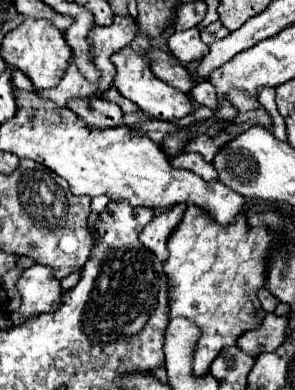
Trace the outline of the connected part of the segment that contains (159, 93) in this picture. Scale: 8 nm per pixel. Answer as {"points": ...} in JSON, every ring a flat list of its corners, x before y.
{"points":[[136,36,134,42,132,42,128,48,124,48,122,52,118,52,118,54,112,56,112,64,116,66,114,86,118,88,118,92,120,92,124,98,128,98,128,100,132,100,134,104,138,104,142,112,146,112,148,116,154,116,154,118,158,118,158,120,178,120,178,118,184,118,184,116,192,114,194,104,192,104,192,100,188,98,188,94,184,94,184,92,180,92,180,90,168,86,166,82,158,80,158,78,150,72,148,60,146,60,144,56,138,56,138,50,140,50,140,48,146,48,146,46,150,46,148,38]]}

